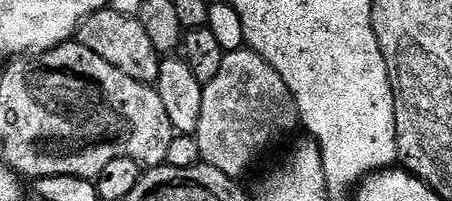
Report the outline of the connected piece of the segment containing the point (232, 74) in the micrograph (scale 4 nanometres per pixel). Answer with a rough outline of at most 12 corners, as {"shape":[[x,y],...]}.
{"shape":[[230,50],[204,83],[201,162],[238,180],[299,126],[263,56]]}

